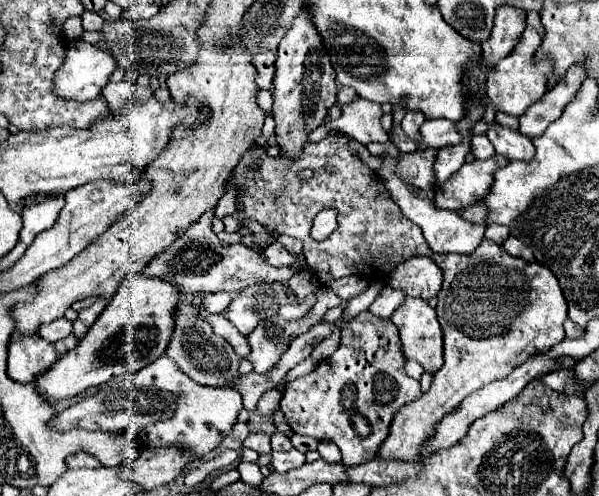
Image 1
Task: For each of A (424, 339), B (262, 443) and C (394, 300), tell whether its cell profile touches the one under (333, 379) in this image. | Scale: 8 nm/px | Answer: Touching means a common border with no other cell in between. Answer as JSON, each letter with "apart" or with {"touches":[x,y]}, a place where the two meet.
{"A":{"touches":[399,338]},"B":"apart","C":{"touches":[376,316]}}

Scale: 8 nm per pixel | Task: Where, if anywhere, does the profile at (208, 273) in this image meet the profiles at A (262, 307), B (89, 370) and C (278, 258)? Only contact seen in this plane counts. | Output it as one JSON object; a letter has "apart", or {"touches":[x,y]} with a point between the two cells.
{"A":{"touches":[258,282]},"B":{"touches":[165,280]},"C":{"touches":[272,264]}}

